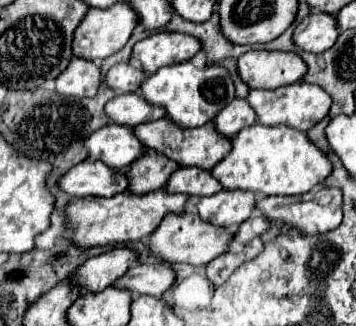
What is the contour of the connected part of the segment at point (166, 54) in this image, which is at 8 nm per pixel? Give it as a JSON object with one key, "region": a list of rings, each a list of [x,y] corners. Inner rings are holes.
{"region":[[[156,32],[134,44],[132,56],[144,66],[144,72],[154,74],[162,66],[186,62],[202,48],[200,40],[180,32]]]}

